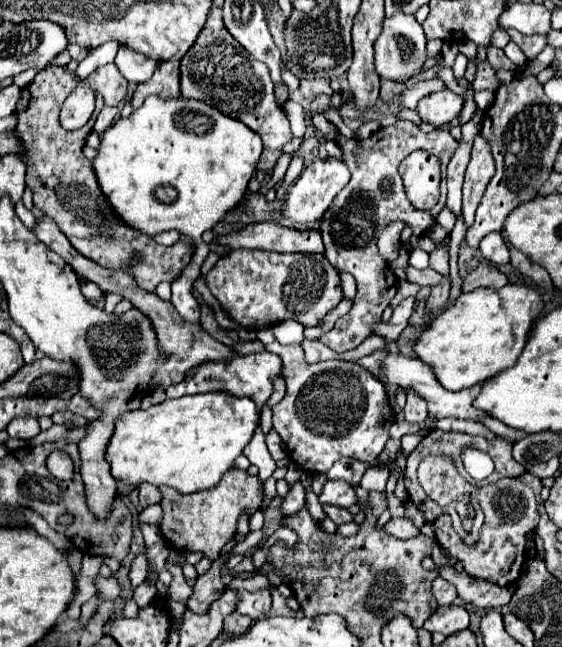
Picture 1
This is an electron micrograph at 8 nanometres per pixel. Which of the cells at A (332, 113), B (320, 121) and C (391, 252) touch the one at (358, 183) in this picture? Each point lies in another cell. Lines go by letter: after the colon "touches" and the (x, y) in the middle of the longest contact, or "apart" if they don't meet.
A: touches (344, 134)
B: touches (336, 136)
C: touches (380, 234)

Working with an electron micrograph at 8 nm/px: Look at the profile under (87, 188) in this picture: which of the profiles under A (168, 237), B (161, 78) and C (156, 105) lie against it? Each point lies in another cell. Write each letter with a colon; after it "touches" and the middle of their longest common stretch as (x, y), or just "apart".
A: touches (163, 244)
B: apart
C: touches (113, 208)

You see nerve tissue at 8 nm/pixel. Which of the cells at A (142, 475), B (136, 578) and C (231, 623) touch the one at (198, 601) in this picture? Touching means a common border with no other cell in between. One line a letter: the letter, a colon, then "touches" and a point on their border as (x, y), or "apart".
A: apart
B: apart
C: apart

